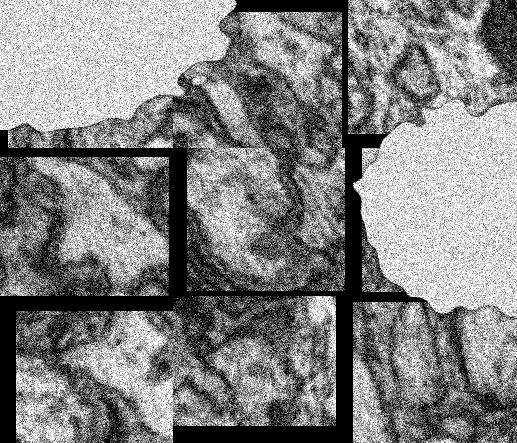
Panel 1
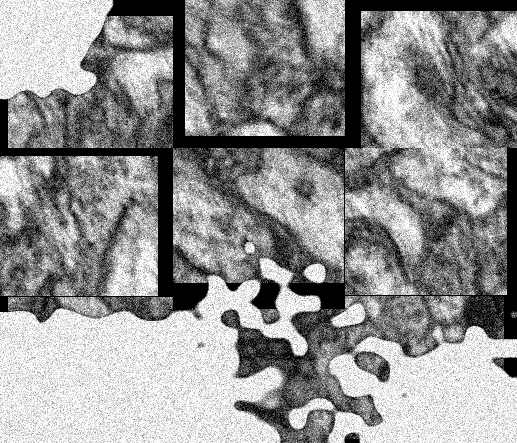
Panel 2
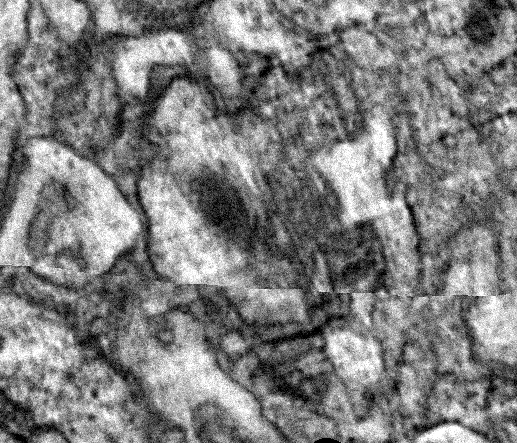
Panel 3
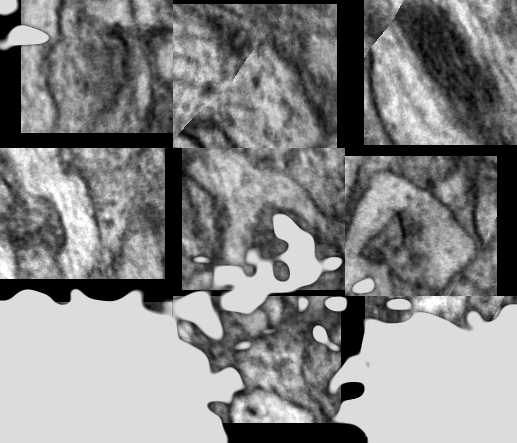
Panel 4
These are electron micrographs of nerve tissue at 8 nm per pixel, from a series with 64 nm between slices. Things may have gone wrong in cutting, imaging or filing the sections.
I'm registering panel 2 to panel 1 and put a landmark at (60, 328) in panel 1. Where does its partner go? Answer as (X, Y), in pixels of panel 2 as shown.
(203, 152)

